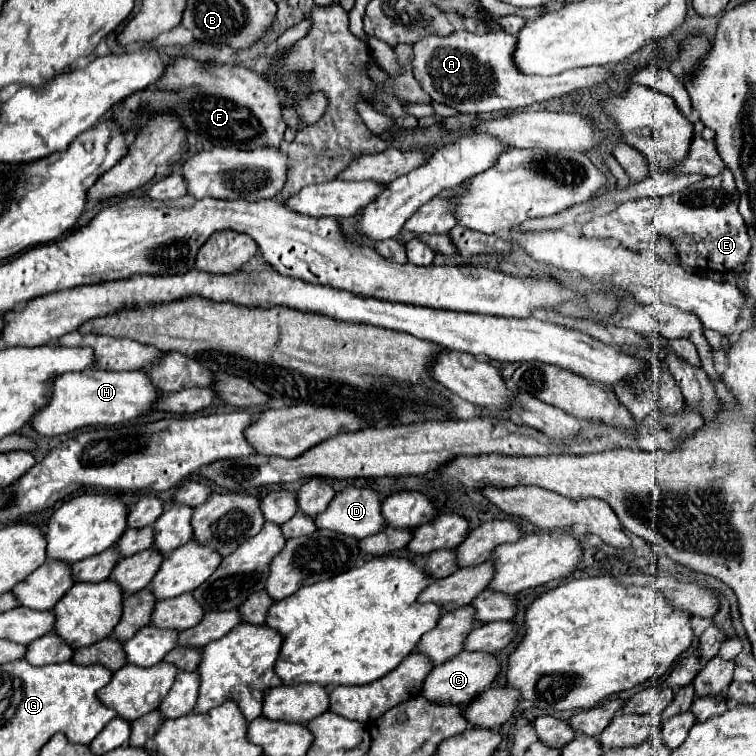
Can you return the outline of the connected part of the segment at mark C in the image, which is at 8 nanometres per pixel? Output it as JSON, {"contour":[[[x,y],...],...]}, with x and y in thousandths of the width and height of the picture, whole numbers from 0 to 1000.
{"contour":[[[606,864],[603,869],[593,872],[590,877],[585,880],[577,880],[566,896],[561,898],[561,906],[558,906],[558,919],[563,925],[571,925],[574,930],[590,930],[590,933],[616,933],[622,930],[630,917],[638,917],[656,896],[659,890],[659,874],[653,866],[648,864]]]}

